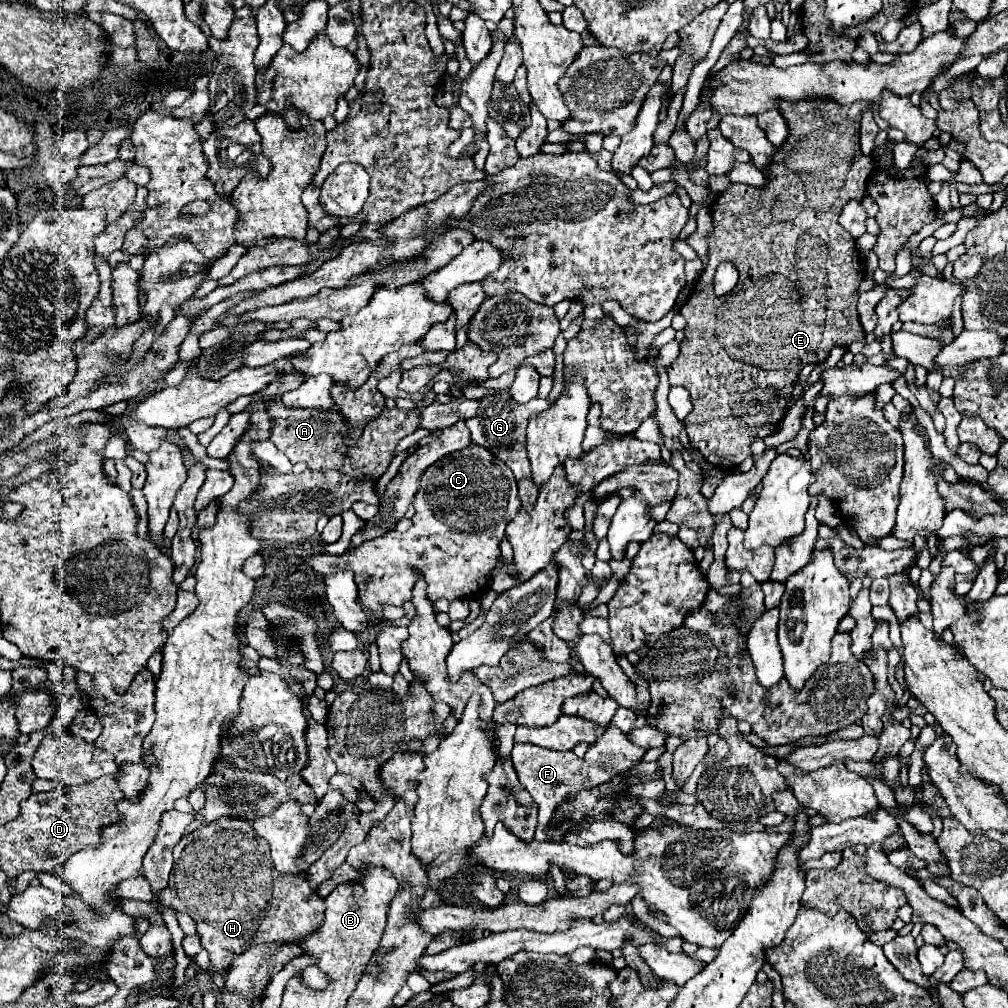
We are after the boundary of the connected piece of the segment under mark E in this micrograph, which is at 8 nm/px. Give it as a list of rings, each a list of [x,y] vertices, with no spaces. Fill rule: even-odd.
[[[806,99],[804,103],[784,103],[784,107],[780,107],[780,113],[784,115],[784,119],[788,119],[788,127],[790,127],[790,139],[778,147],[776,155],[774,155],[774,161],[772,161],[772,167],[770,167],[770,173],[766,173],[768,177],[768,187],[766,189],[756,189],[756,187],[750,187],[750,185],[738,185],[738,183],[732,183],[724,193],[716,195],[716,201],[710,205],[710,213],[712,213],[712,235],[708,239],[708,267],[706,267],[706,273],[702,273],[702,277],[698,279],[698,283],[694,285],[692,289],[692,295],[688,297],[688,301],[682,305],[680,313],[682,317],[688,321],[686,323],[686,337],[680,345],[680,355],[678,359],[668,367],[668,377],[670,377],[670,385],[682,385],[684,389],[688,389],[692,401],[694,401],[694,411],[686,417],[686,431],[688,431],[688,437],[692,441],[692,445],[704,455],[704,459],[714,465],[714,467],[720,467],[720,469],[726,469],[726,471],[732,471],[736,469],[746,457],[752,457],[752,451],[750,451],[750,445],[754,439],[764,439],[768,435],[774,435],[778,429],[780,429],[780,423],[784,419],[784,413],[786,413],[786,401],[792,397],[792,389],[798,381],[798,375],[806,365],[816,365],[820,361],[824,361],[828,355],[830,355],[830,349],[834,345],[844,345],[848,347],[852,341],[860,341],[864,339],[864,329],[860,325],[860,319],[858,319],[858,309],[856,309],[856,301],[858,301],[858,287],[864,279],[864,267],[862,267],[862,259],[860,259],[860,253],[856,251],[856,243],[852,239],[852,235],[848,235],[848,231],[844,231],[840,225],[838,225],[838,217],[840,217],[840,211],[844,207],[844,203],[848,203],[848,199],[862,199],[864,193],[866,193],[866,183],[868,179],[872,177],[872,173],[876,171],[876,165],[872,161],[872,157],[864,157],[862,151],[860,151],[860,137],[858,137],[858,131],[860,131],[860,113],[864,111],[864,103],[852,103],[848,107],[838,107],[838,103],[820,103],[820,99]],[[722,261],[732,261],[738,271],[740,271],[740,281],[738,285],[718,297],[712,289],[712,277],[714,277],[714,271],[718,267],[718,263]]]

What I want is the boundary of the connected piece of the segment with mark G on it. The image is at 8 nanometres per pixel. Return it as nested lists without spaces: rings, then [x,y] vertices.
[[[502,389],[502,391],[490,393],[484,399],[480,399],[480,415],[468,419],[466,427],[470,429],[470,439],[474,445],[482,445],[484,449],[492,451],[496,459],[500,459],[512,469],[516,483],[518,483],[518,495],[522,501],[522,509],[532,511],[538,491],[536,491],[536,485],[532,483],[532,473],[530,473],[530,463],[528,463],[528,453],[526,453],[526,425],[532,415],[546,411],[550,403],[546,399],[536,397],[530,403],[520,405],[510,395],[506,395],[506,391],[508,389]]]

